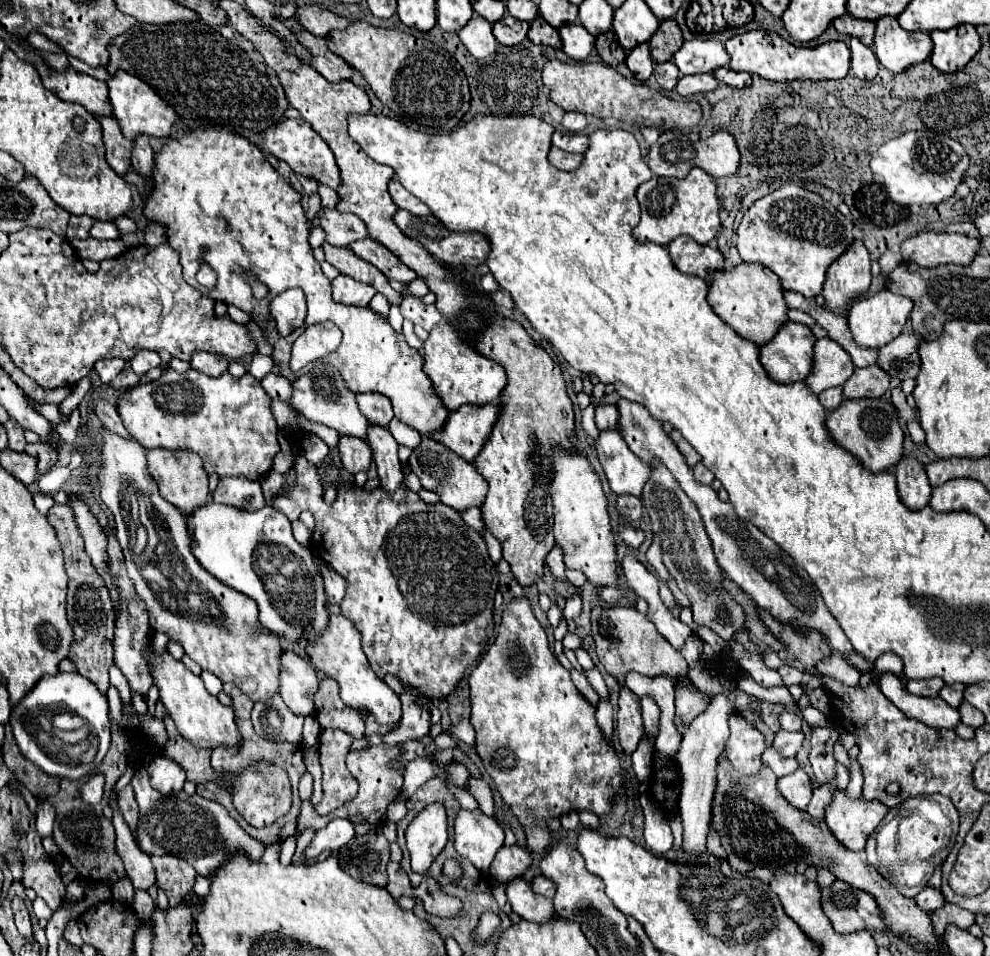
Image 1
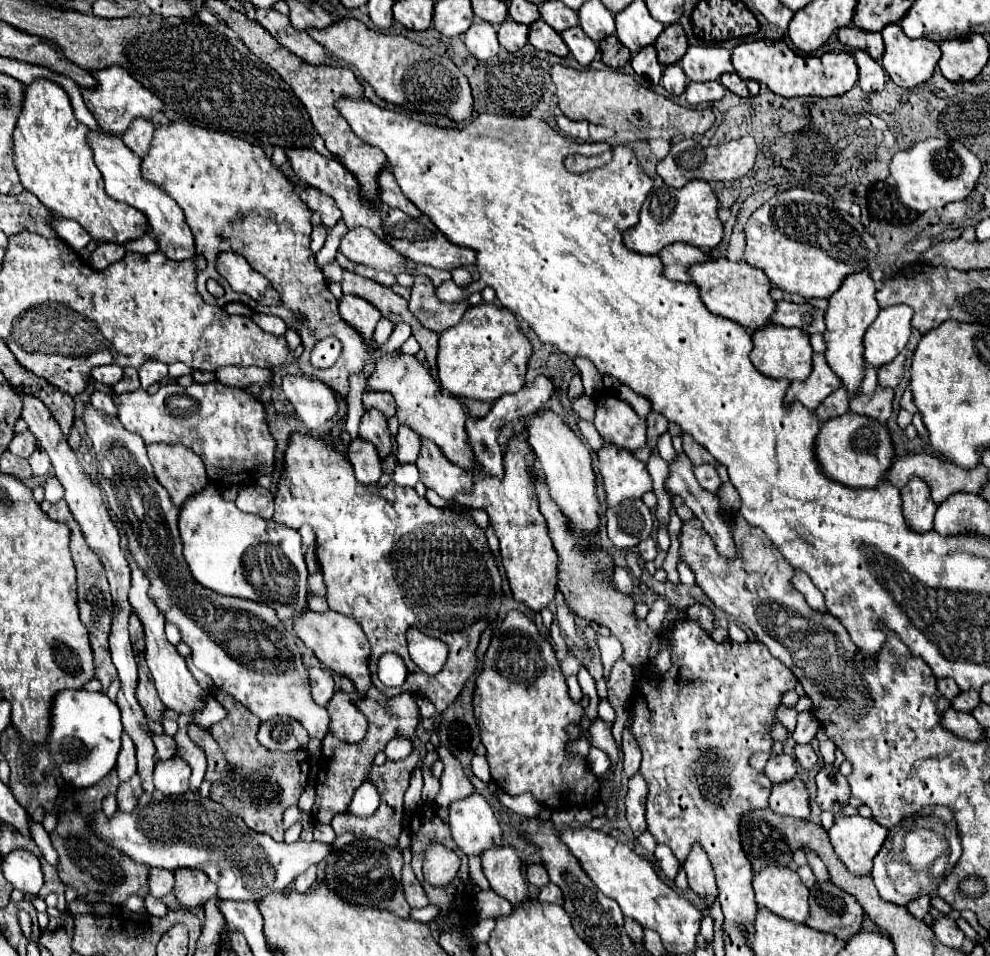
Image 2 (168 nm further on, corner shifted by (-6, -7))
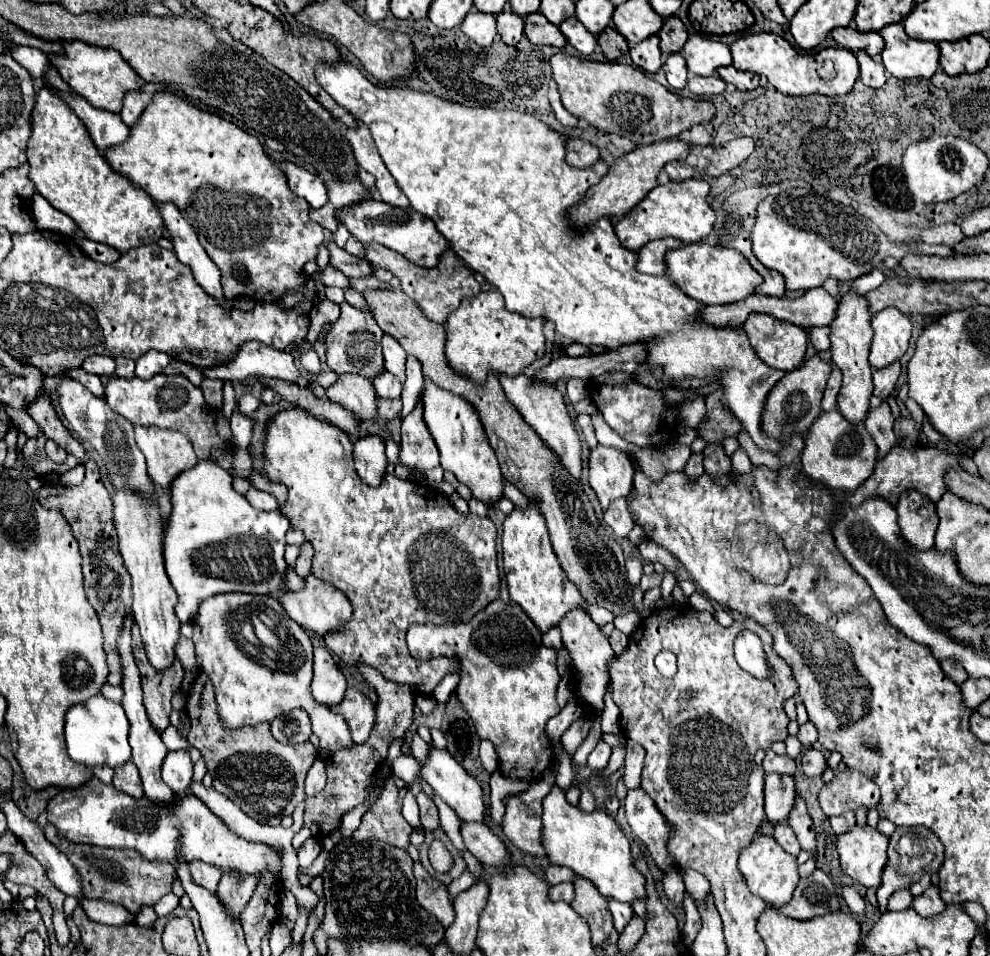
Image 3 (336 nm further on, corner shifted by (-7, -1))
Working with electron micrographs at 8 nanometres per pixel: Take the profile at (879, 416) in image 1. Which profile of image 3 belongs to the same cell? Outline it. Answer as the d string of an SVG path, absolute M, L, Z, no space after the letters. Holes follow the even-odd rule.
M837 410L821 412L813 428L805 436L805 448L801 452L803 472L815 480L833 488L835 492L853 492L857 490L871 474L877 462L877 446L863 424L847 422Z

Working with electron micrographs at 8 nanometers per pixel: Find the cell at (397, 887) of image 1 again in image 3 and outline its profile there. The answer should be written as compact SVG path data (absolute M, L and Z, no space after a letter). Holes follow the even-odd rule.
M419 862L415 864L415 878L417 878L417 902L427 912L431 912L443 924L443 928L449 928L455 918L455 910L453 910L453 902L449 906L447 886L431 878L429 872Z

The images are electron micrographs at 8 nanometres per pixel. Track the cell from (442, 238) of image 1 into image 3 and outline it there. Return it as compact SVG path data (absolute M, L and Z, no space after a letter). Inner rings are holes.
M363 200L361 204L353 204L353 208L345 208L345 212L337 212L335 220L343 224L349 230L349 234L361 244L377 242L385 248L391 248L403 254L413 264L419 264L425 268L437 266L441 252L447 248L447 240L441 238L435 224L427 220L423 214L415 212L413 208L395 208L381 200Z

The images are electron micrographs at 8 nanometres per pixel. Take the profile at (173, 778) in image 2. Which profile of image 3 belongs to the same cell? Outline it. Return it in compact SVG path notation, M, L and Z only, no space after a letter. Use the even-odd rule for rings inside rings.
M185 750L169 752L163 760L163 782L177 794L185 792L191 784L193 762Z

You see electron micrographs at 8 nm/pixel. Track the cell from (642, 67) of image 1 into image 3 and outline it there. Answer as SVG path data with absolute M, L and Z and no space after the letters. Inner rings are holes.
M649 36L647 40L635 44L631 48L631 60L645 72L655 74L661 68L661 50L659 50L659 36Z

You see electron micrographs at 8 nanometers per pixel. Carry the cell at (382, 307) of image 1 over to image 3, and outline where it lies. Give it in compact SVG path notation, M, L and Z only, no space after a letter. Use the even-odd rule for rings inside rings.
M383 336L381 340L383 346L383 356L385 356L385 370L389 370L393 376L397 376L401 382L405 382L405 350L401 348L401 344L397 344L397 340L393 340L393 336Z

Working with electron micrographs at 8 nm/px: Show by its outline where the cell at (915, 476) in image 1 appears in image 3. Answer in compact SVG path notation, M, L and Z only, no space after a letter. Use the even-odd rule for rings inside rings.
M905 492L897 502L899 528L905 542L917 550L929 550L935 544L939 524L935 504L919 492Z

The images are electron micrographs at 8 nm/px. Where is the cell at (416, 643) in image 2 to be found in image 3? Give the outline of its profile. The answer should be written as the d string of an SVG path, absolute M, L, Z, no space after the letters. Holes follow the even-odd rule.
M493 600L487 604L473 620L461 624L447 624L447 626L433 626L433 624L415 624L409 628L407 644L413 656L418 660L429 660L442 656L457 656L459 658L459 684L455 688L457 700L475 722L479 738L487 738L493 742L495 752L499 754L501 772L513 780L539 780L545 770L553 764L553 750L551 742L545 734L545 724L551 716L555 716L561 708L555 700L559 674L555 668L557 654L551 648L545 648L541 642L539 628L529 620L529 616L513 602Z

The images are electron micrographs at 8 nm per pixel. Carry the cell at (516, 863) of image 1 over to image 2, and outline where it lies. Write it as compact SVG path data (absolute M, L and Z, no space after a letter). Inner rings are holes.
M528 864L528 870L526 870L526 876L528 876L528 882L542 888L548 884L548 876L546 876L546 870L542 864Z

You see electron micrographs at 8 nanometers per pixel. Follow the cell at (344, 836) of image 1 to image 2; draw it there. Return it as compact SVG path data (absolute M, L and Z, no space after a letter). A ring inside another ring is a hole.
M160 792L148 794L138 800L138 806L132 814L116 812L112 818L106 818L102 812L96 814L92 820L94 832L112 844L114 848L126 852L134 862L142 862L146 866L156 866L156 868L166 868L166 870L176 870L176 868L200 868L216 886L218 886L218 896L228 898L228 900L260 900L270 892L282 892L298 874L306 872L308 866L316 866L322 862L330 852L332 844L322 844L322 842L276 842L268 834L258 834L250 830L242 818L230 814L224 806L210 798L196 796L194 792L186 792L182 796L164 796ZM266 860L272 866L272 880L258 880L256 876L256 862Z

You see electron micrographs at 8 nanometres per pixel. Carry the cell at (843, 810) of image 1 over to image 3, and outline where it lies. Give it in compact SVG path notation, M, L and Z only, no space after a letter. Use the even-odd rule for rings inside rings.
M855 826L837 838L841 870L865 888L879 888L887 864L889 838L869 826Z

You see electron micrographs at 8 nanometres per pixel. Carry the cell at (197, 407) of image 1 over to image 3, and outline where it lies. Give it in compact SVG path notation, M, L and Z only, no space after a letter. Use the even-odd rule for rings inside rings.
M157 374L151 380L109 378L109 382L105 384L105 402L111 406L113 412L125 416L133 424L183 432L189 442L193 442L199 460L209 460L209 452L213 446L223 450L233 448L229 422L223 418L221 412L207 410L203 392L195 388L183 374Z

